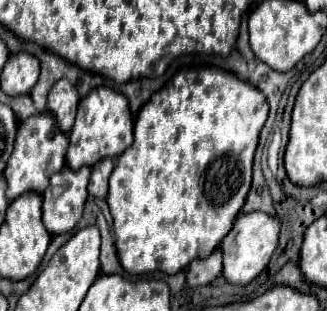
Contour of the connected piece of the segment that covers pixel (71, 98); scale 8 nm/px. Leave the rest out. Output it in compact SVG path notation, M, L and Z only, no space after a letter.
M67 79L57 81L51 87L49 101L47 101L47 109L51 111L51 115L57 121L57 127L63 133L69 133L71 131L77 105L79 105L79 93L77 93L77 89Z

